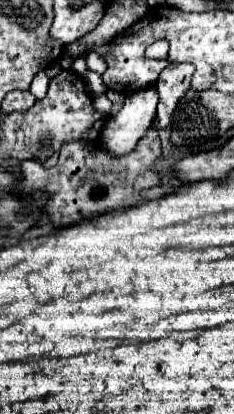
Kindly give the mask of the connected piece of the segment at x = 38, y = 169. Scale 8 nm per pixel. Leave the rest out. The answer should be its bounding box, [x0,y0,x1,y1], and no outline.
[21,127,161,227]

